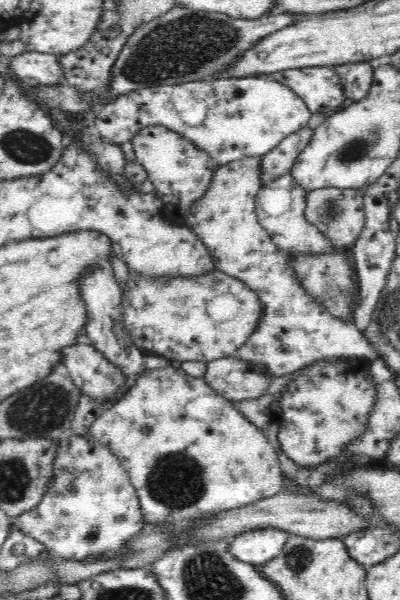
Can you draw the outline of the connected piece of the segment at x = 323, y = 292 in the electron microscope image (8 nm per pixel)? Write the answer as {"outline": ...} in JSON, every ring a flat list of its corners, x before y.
{"outline":[[327,253,324,255,290,255,290,267,300,279,302,287,316,299,318,305,330,311,334,317,344,322,352,322,353,306,357,302,357,285,352,280,354,271,346,260,346,254]]}

